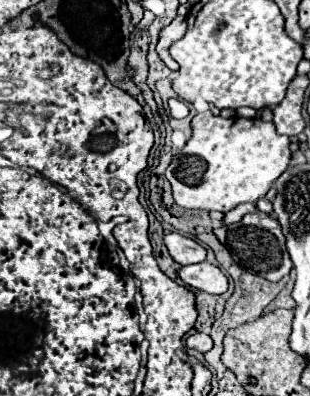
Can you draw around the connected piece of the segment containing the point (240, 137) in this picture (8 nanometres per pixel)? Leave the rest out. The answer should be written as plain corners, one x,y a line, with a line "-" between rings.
208,110
192,118
192,138
172,158
170,166
166,168
166,178
172,184
174,202
180,208
228,212
242,202
258,202
260,198
264,198
266,192
272,188
272,184
288,168
290,158
292,158
290,138
276,134
274,122
264,122
260,118
240,118
240,116
222,118
222,116
214,116

